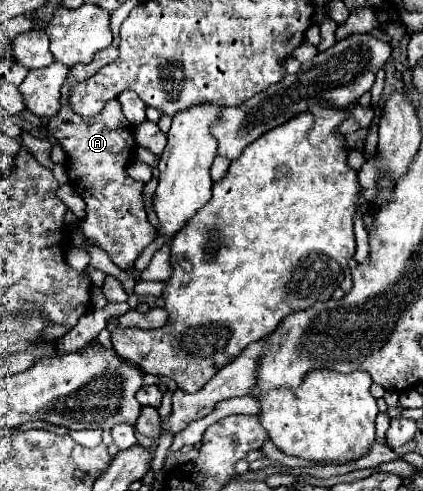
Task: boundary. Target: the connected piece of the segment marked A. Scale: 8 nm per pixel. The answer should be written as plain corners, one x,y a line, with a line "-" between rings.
108,46
100,50
90,64
78,64
70,70
70,76
62,86
60,110
48,122
48,134
54,136
60,142
62,150
66,152
68,158
64,162
64,170
68,182
76,190
76,194
82,196
86,202
86,216
80,220
78,226
80,234
90,244
100,246
120,270
128,270
134,266
140,252
156,238
156,228
148,222
146,216
144,182
130,178
126,172
128,162
132,162
136,154
134,126
122,114
118,100
106,102
102,112
98,112
98,116
92,118
74,116
68,104
70,88
94,76
94,72
98,72
102,66
114,62
116,56
118,56
118,48

